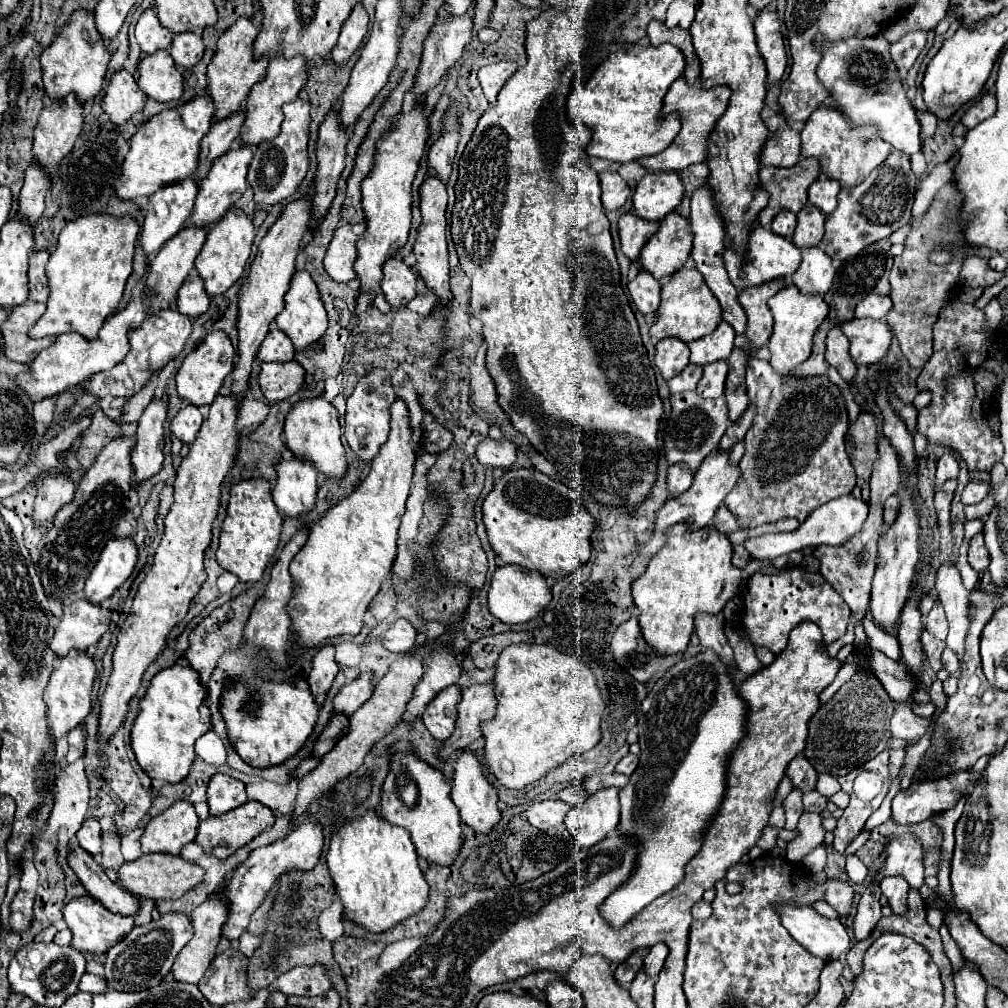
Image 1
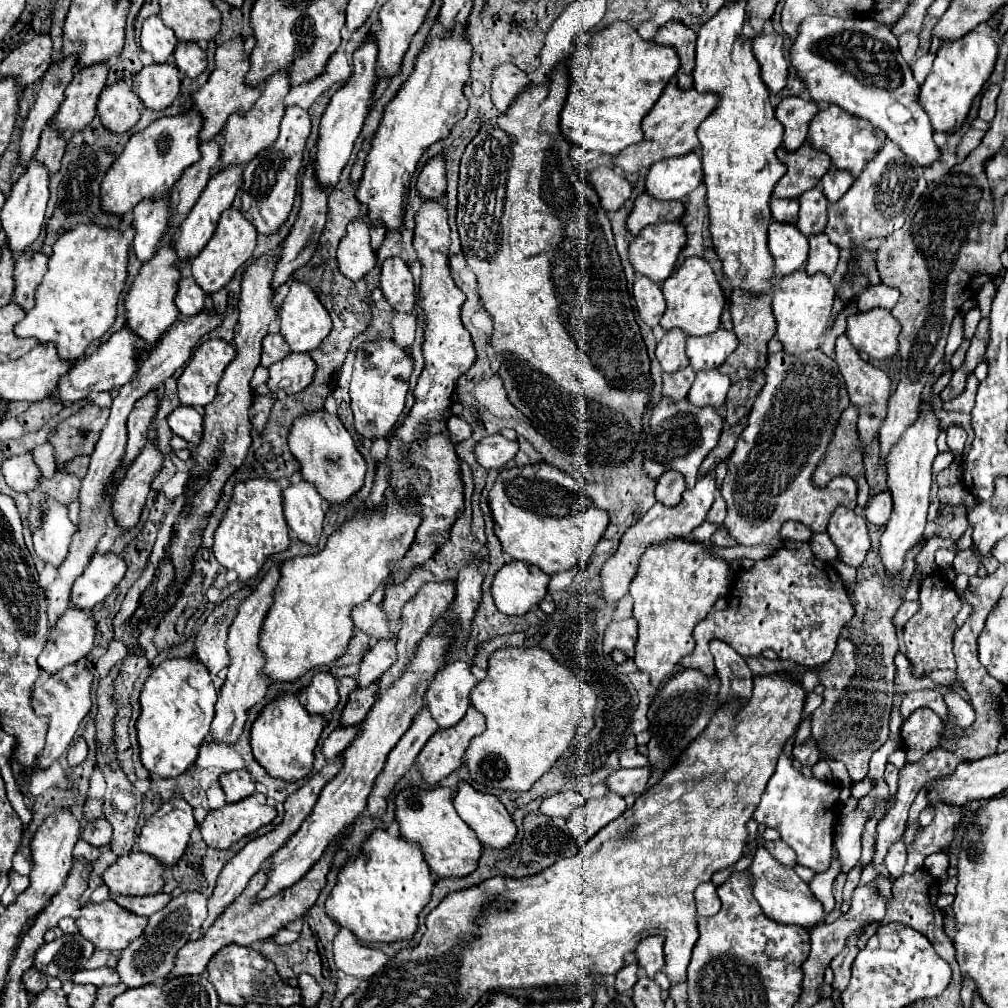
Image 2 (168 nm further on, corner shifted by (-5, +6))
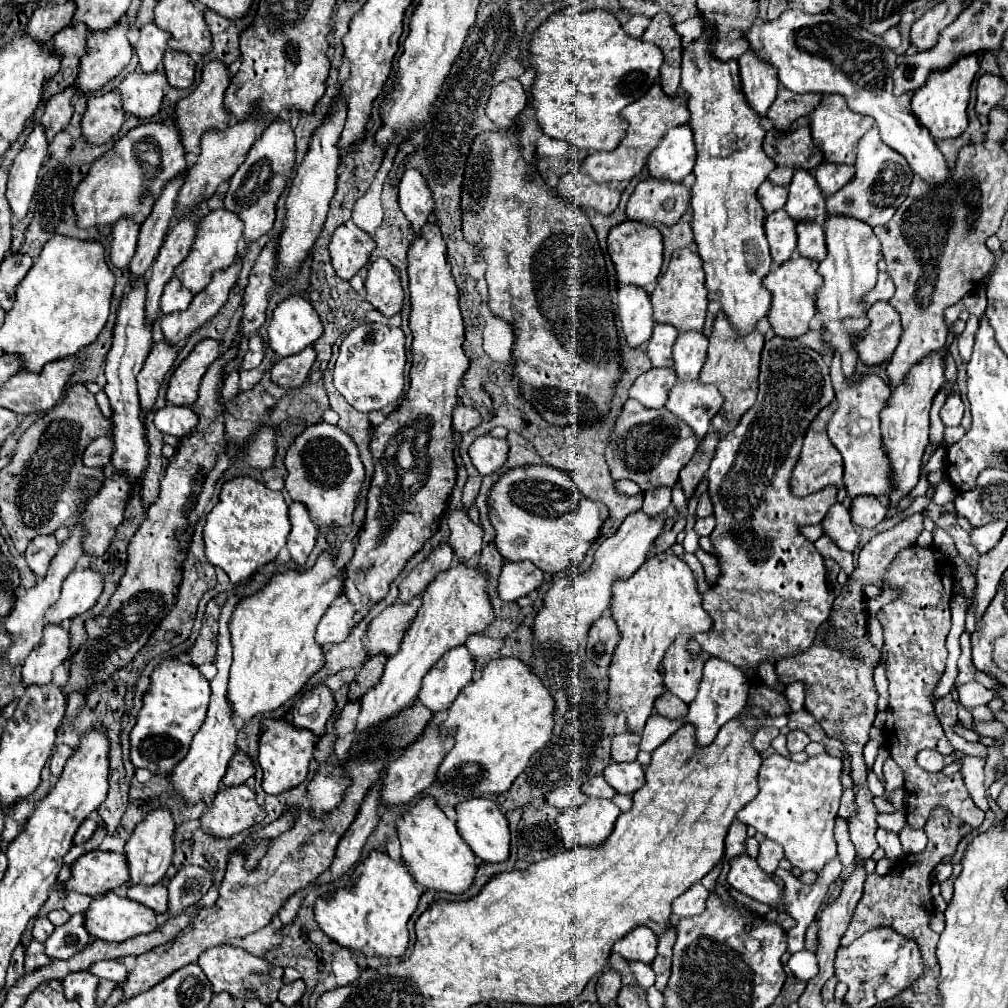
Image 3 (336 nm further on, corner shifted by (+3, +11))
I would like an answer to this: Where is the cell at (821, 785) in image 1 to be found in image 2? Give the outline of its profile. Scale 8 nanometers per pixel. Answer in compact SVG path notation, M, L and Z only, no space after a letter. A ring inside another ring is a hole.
M822 759L812 767L812 773L814 773L814 777L816 777L816 779L820 779L820 781L832 781L830 767L828 767L828 763L826 763L826 761L822 761Z

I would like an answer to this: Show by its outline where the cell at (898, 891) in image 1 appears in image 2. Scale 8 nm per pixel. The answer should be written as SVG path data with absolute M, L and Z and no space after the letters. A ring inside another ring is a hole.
M896 841L890 845L886 857L884 857L884 865L886 869L890 871L890 875L894 879L898 879L902 873L904 873L904 865L906 865L906 847L904 847L904 841Z

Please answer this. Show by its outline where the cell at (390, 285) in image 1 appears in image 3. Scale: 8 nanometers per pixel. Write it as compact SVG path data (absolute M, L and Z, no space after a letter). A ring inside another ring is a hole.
M378 258L368 266L368 276L364 284L368 292L366 300L384 316L394 316L402 310L404 290L400 284L400 276L386 258Z

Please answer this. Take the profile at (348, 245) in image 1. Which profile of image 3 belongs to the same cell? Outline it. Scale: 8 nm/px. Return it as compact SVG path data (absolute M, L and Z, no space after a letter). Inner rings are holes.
M352 220L338 226L330 240L330 256L336 274L350 280L360 268L366 266L374 248L376 242L372 240L372 236L360 230Z

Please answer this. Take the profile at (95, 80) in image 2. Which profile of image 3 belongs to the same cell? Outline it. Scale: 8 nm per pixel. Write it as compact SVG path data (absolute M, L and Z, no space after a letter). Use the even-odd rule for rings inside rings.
M120 20L106 32L92 32L86 40L86 56L80 60L78 76L74 82L76 92L96 92L106 82L116 78L132 58L132 46L126 38L128 22Z

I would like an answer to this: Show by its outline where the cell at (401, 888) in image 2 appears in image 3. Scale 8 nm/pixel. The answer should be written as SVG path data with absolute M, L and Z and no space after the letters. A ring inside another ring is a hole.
M372 850L370 856L355 867L352 888L348 892L322 894L314 904L314 916L324 934L334 942L364 956L396 958L408 946L408 920L416 910L420 892L404 860L394 860L386 852Z

